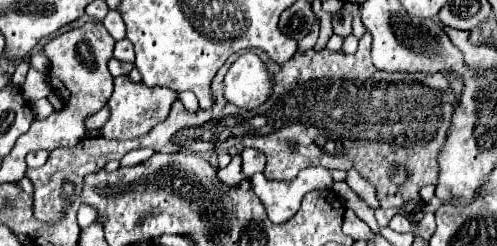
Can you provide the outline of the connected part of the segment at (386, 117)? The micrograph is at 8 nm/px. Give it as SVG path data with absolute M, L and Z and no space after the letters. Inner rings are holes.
M369 32L363 34L359 40L359 48L355 54L345 54L345 52L331 52L331 50L319 50L315 52L313 48L307 52L297 50L291 60L283 64L273 62L268 55L258 49L259 57L266 63L269 70L275 74L275 92L269 98L269 102L261 104L261 108L255 110L245 110L245 108L227 108L227 101L223 96L223 79L231 64L240 56L236 53L228 58L226 63L215 75L211 90L215 99L211 110L197 110L197 112L187 112L185 106L177 100L171 106L171 112L165 122L157 124L149 134L133 140L105 140L105 138L83 138L77 146L73 148L57 148L51 152L49 160L45 166L27 170L27 178L35 184L35 218L37 220L47 220L47 222L59 222L65 218L61 214L61 204L55 204L55 194L61 190L63 180L71 180L77 186L83 184L85 176L91 172L101 170L107 162L111 160L121 160L129 150L135 148L153 148L155 152L221 152L229 148L255 148L261 150L267 156L267 166L265 166L265 176L273 180L283 180L289 182L297 176L299 170L307 166L323 166L323 168L337 168L337 170L349 170L355 168L375 190L377 190L377 200L383 210L389 208L403 208L407 202L419 200L419 190L427 184L437 184L439 180L439 162L437 154L443 150L449 134L449 126L453 120L453 112L459 104L461 98L461 88L463 88L463 76L455 74L451 70L447 72L435 72L435 74L425 74L425 72L383 72L377 70L371 62L371 36ZM399 164L407 170L407 180L397 186L395 194L395 184L391 180L391 166ZM39 210L51 210L53 214L39 214Z

